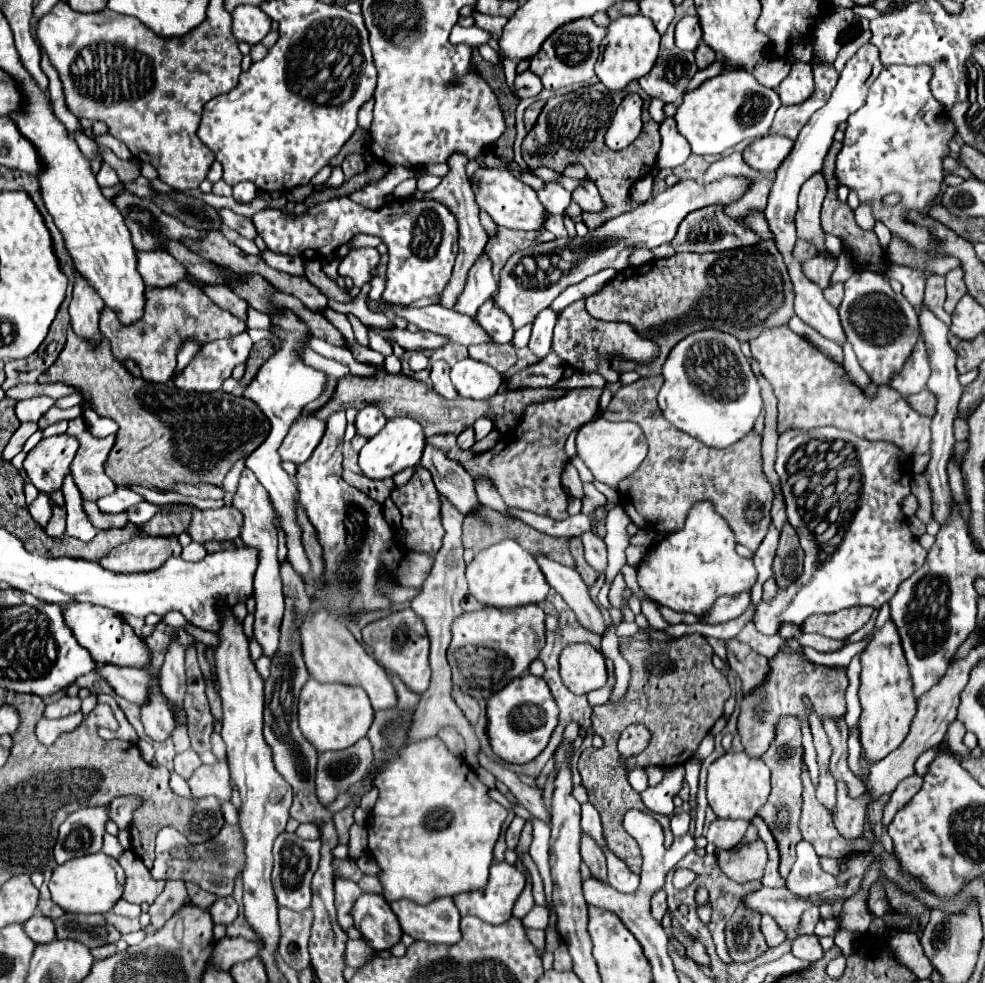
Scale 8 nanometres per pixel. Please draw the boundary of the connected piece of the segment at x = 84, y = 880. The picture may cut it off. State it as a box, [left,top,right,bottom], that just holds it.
[49,852,125,914]

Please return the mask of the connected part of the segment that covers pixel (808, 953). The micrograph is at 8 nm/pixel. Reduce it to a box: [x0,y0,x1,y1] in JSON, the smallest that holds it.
[791,934,823,962]

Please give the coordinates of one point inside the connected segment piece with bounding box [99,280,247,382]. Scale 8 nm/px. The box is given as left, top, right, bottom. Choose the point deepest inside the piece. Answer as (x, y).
(171, 314)

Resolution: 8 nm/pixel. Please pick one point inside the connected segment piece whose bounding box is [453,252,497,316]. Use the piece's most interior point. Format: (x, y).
(481, 284)

